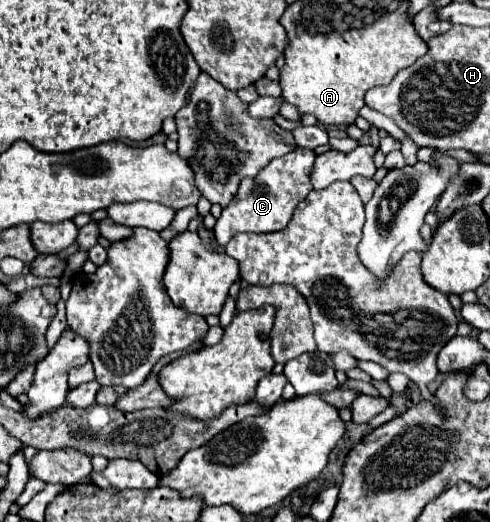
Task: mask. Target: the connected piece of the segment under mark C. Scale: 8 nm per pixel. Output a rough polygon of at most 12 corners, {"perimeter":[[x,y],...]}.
{"perimeter":[[306,148],[244,178],[214,226],[238,232],[282,230],[312,190]]}

